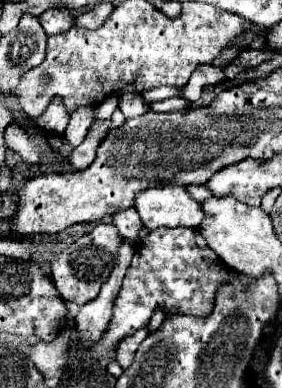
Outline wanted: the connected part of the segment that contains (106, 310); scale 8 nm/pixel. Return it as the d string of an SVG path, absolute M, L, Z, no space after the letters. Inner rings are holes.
M123 240L123 244L119 246L117 264L115 264L109 280L101 286L99 296L93 302L87 302L85 306L79 308L79 314L75 318L77 332L79 332L79 340L77 340L79 348L93 346L99 340L99 336L105 332L105 326L109 324L109 318L111 318L113 298L117 296L117 290L121 288L121 280L131 264L133 254L135 254L135 246L131 246L129 242Z

